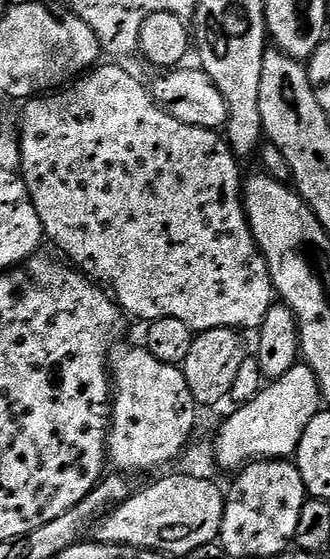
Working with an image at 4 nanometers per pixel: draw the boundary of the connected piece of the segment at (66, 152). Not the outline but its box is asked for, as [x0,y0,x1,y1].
[19,65,275,333]

